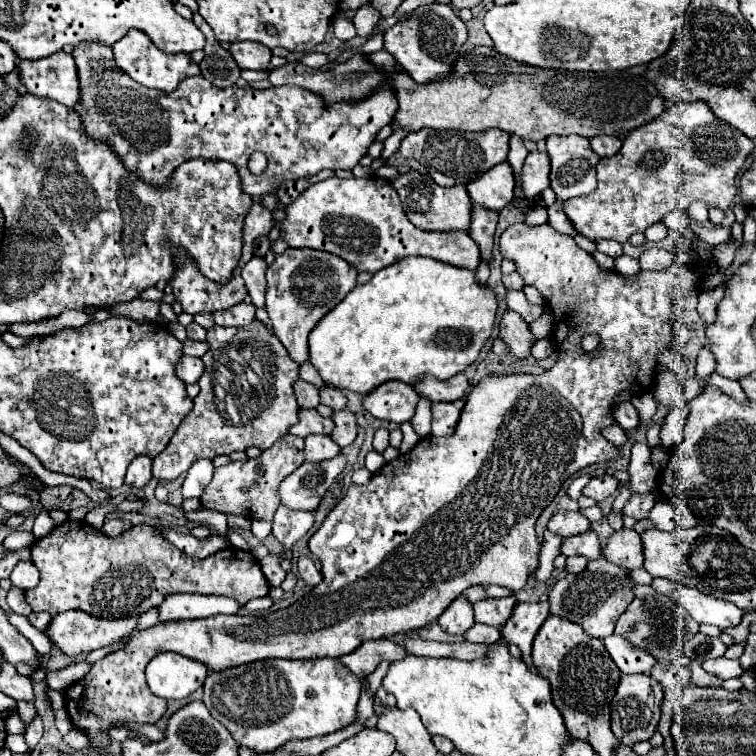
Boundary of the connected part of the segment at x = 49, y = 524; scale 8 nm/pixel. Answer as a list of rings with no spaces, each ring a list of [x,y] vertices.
[[[43,506],[40,515],[35,519],[32,532],[34,536],[38,538],[42,538],[47,536],[54,528],[55,524],[49,515],[49,510],[46,506]]]

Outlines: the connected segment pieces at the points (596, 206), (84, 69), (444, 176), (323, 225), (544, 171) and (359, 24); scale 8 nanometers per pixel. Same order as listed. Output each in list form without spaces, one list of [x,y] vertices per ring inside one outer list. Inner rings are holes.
[[[682,102],[668,106],[656,120],[628,132],[620,152],[598,162],[598,188],[588,196],[572,198],[566,202],[566,216],[574,228],[586,238],[626,242],[634,232],[644,232],[650,224],[660,222],[672,210],[688,210],[694,200],[704,200],[708,206],[728,210],[734,204],[736,174],[754,144],[734,126],[718,120],[706,102]]]
[[[80,44],[74,46],[72,56],[78,66],[80,82],[80,102],[74,106],[74,112],[80,116],[84,132],[90,138],[108,144],[112,152],[118,154],[128,172],[136,172],[140,180],[156,188],[170,182],[176,166],[194,158],[232,162],[238,168],[242,182],[248,184],[248,194],[276,194],[284,182],[300,178],[308,180],[326,168],[352,170],[366,154],[370,144],[376,140],[376,134],[392,122],[398,106],[388,84],[384,84],[370,98],[364,98],[356,104],[326,104],[324,100],[320,100],[318,94],[312,94],[298,86],[276,86],[268,90],[254,90],[250,86],[216,88],[202,76],[184,78],[176,92],[164,94],[162,90],[140,86],[136,80],[128,78],[128,74],[124,74],[118,66],[114,66],[116,62],[112,62],[112,46],[108,44]],[[254,152],[264,152],[268,158],[268,166],[260,176],[254,176],[248,170],[248,160]]]
[[[496,128],[486,132],[456,132],[456,130],[420,130],[410,132],[398,152],[386,160],[386,166],[410,168],[424,176],[430,176],[440,186],[470,184],[486,170],[506,160],[510,148],[510,134]]]
[[[334,176],[312,184],[286,208],[286,218],[282,220],[280,230],[280,236],[290,248],[312,248],[336,254],[358,272],[374,274],[408,256],[426,256],[476,272],[480,264],[480,250],[476,242],[468,234],[456,234],[462,232],[452,232],[450,236],[446,232],[426,232],[416,228],[406,218],[392,182],[378,176],[350,180]]]
[[[546,152],[528,154],[522,166],[522,192],[528,200],[536,200],[550,186],[550,158]]]
[[[364,4],[364,6],[358,8],[358,12],[356,12],[356,16],[354,16],[352,22],[354,22],[356,32],[360,36],[370,36],[372,30],[374,30],[374,26],[378,24],[378,20],[380,20],[380,14],[370,4]]]

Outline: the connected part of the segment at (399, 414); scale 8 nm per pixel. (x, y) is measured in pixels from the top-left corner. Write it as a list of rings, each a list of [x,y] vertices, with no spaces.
[[[384,382],[374,392],[364,396],[364,408],[382,420],[390,420],[396,424],[408,422],[414,416],[418,404],[418,396],[414,386],[408,386],[406,382]]]

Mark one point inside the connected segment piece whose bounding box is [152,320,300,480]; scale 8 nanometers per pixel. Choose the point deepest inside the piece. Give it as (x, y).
(246, 398)

